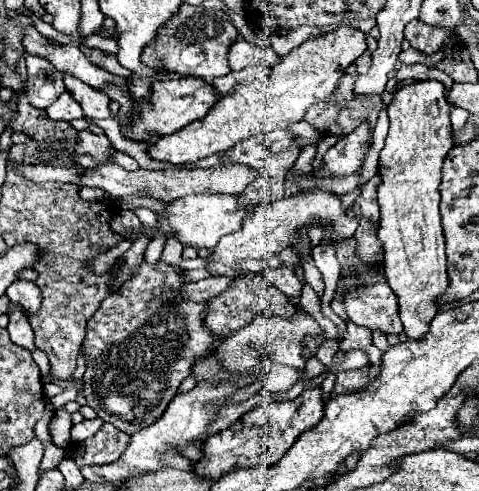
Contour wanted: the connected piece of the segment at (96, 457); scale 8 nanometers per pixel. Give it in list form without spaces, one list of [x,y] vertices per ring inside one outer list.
[[[105,422],[95,436],[83,442],[73,442],[69,448],[79,468],[91,466],[91,464],[109,464],[109,462],[115,462],[125,452],[129,438],[131,438],[129,434]]]

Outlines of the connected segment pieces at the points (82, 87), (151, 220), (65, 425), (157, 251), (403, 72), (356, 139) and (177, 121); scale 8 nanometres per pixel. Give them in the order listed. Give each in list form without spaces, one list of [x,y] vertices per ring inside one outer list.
[[[63,74],[63,82],[67,90],[71,92],[71,96],[81,104],[87,118],[109,118],[111,116],[109,98],[103,92],[89,88],[87,84],[83,84],[81,80],[69,74]]]
[[[137,208],[133,210],[135,215],[139,218],[142,224],[158,229],[157,217],[147,208]]]
[[[57,410],[55,412],[55,420],[51,424],[51,436],[53,436],[53,444],[59,446],[59,448],[65,448],[69,446],[71,442],[71,436],[69,436],[69,430],[71,430],[71,416],[63,410]]]
[[[160,233],[151,240],[144,253],[145,261],[149,262],[149,264],[155,264],[163,252],[165,242],[167,242],[167,238]]]
[[[403,64],[397,70],[397,80],[441,80],[441,82],[445,82],[447,90],[453,84],[453,80],[445,72],[441,72],[433,66],[427,66],[427,64],[409,64],[409,66]]]
[[[361,124],[349,136],[331,146],[323,156],[323,166],[315,170],[317,176],[345,176],[357,172],[363,166],[367,148],[369,148],[369,130],[367,124]]]
[[[187,76],[187,78],[171,78],[161,80],[153,84],[153,94],[149,102],[135,102],[133,100],[133,128],[129,138],[133,140],[149,140],[153,134],[167,136],[181,128],[185,128],[189,122],[201,120],[201,116],[207,116],[207,112],[217,104],[219,94],[215,86],[203,78]]]

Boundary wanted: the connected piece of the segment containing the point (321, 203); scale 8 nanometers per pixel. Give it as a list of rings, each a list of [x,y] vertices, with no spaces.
[[[305,190],[301,196],[291,196],[291,198],[283,198],[277,200],[273,204],[265,204],[265,206],[257,206],[257,212],[251,212],[245,222],[241,232],[233,232],[227,234],[219,240],[219,244],[213,248],[213,254],[209,256],[211,264],[207,266],[207,270],[213,276],[237,276],[237,272],[261,272],[267,268],[277,268],[281,266],[277,254],[287,248],[293,246],[297,242],[297,228],[303,228],[305,224],[311,222],[311,218],[319,218],[325,224],[333,224],[335,240],[343,240],[343,238],[351,238],[359,226],[359,210],[355,208],[353,218],[345,216],[345,212],[341,210],[341,202],[339,196],[323,192],[323,190]]]

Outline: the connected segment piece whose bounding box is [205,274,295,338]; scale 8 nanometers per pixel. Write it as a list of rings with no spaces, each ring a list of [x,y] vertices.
[[[247,274],[247,276],[237,276],[235,282],[225,292],[221,292],[217,298],[213,298],[209,302],[209,310],[207,310],[205,322],[207,322],[207,326],[213,330],[213,334],[217,338],[227,338],[233,330],[249,324],[251,318],[255,314],[259,314],[259,312],[291,316],[293,310],[295,308],[289,304],[287,296],[283,292],[279,292],[269,280],[265,280],[259,274]]]

